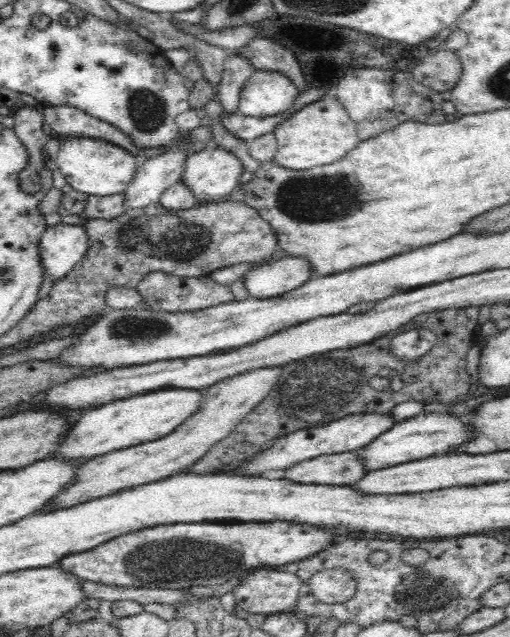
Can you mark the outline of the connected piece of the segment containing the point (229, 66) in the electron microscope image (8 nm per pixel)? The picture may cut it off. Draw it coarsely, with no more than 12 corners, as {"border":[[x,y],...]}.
{"border":[[242,55],[224,59],[215,86],[223,114],[239,112],[242,86],[254,74]]}

